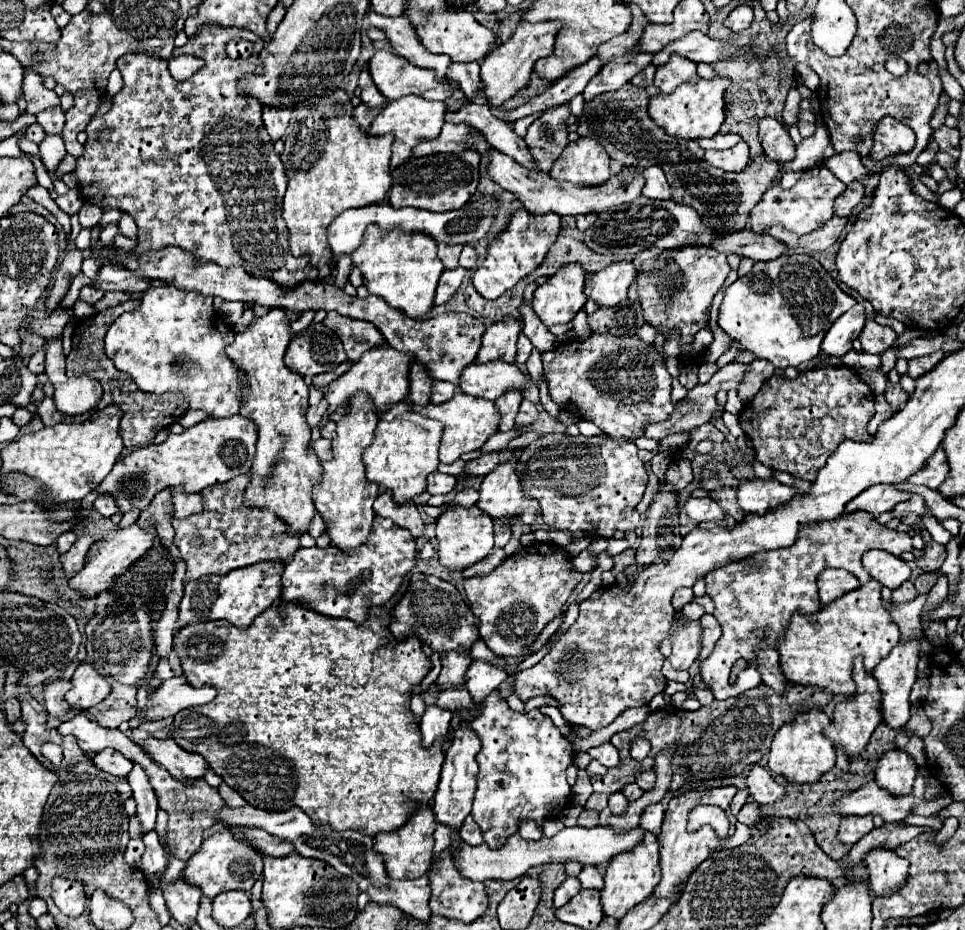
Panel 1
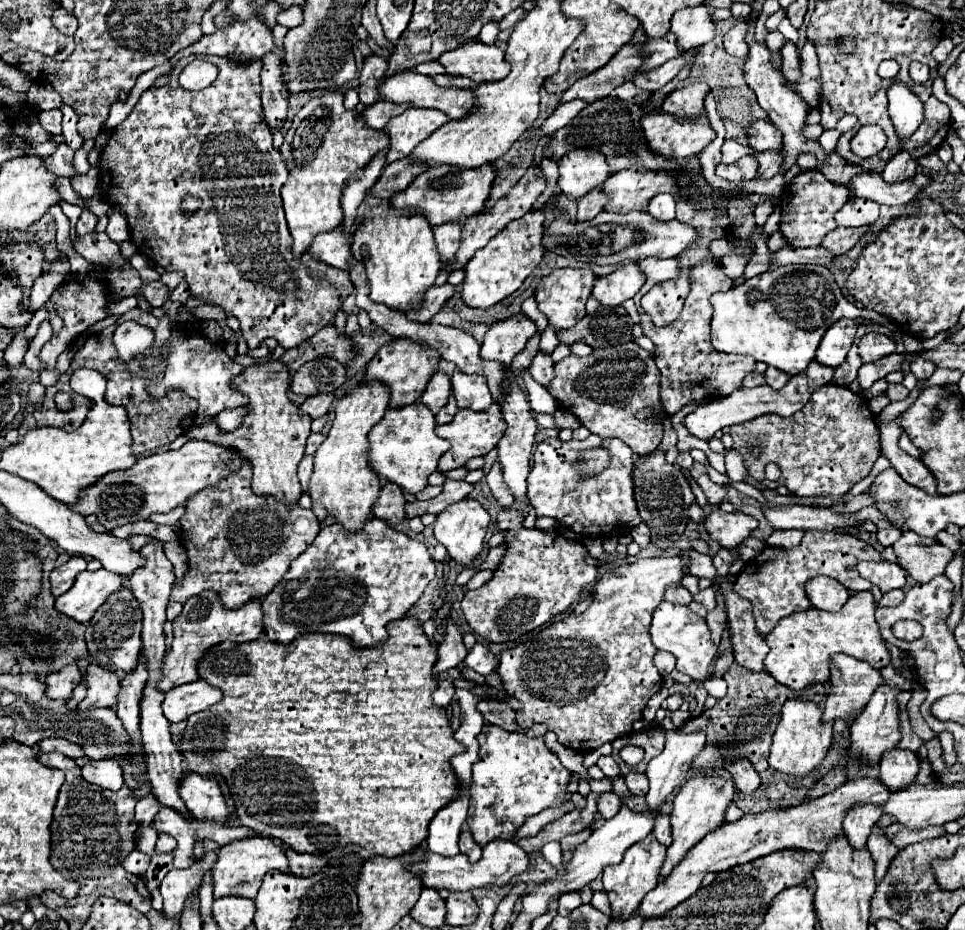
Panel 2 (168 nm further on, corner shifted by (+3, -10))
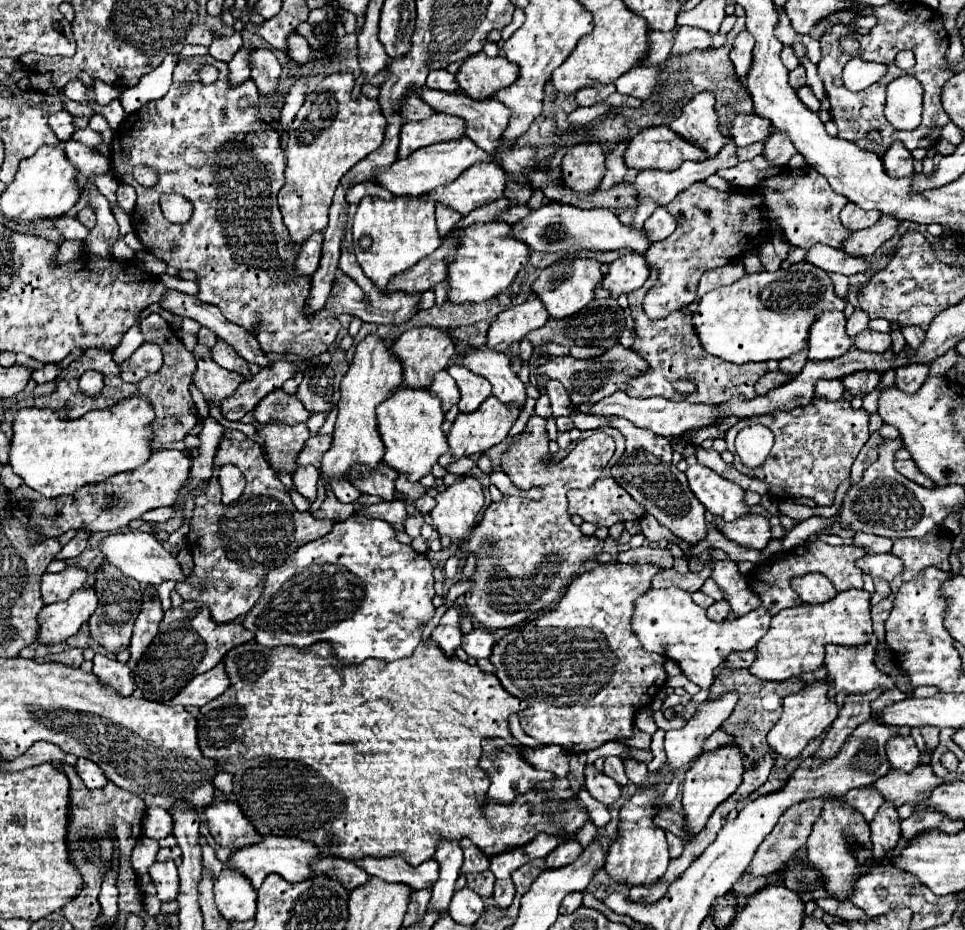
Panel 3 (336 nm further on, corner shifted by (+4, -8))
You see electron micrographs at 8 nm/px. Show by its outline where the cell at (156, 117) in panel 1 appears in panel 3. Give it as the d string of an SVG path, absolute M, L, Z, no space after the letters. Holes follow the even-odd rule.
M212 55L204 57L186 57L180 59L176 65L176 79L170 87L170 91L158 99L146 103L140 111L130 113L126 121L118 127L114 133L112 145L110 145L110 169L114 177L120 183L132 185L136 189L136 207L132 211L132 227L136 231L136 237L142 241L144 249L152 253L154 257L162 259L166 265L176 269L192 269L196 273L198 283L198 299L202 303L216 305L222 309L222 315L246 331L252 331L254 325L258 325L256 339L264 353L292 353L306 357L306 353L320 355L328 351L328 347L334 343L336 337L328 337L338 333L340 313L350 313L354 317L360 317L368 323L382 323L382 325L400 325L410 321L418 313L418 301L422 293L378 293L378 289L372 289L368 297L360 293L358 283L350 279L346 273L338 273L334 279L330 297L326 305L316 311L314 315L304 313L306 301L310 297L310 277L308 275L296 275L294 263L296 263L296 249L286 233L286 227L282 225L282 215L276 203L276 195L280 187L284 185L284 151L280 145L280 135L270 129L266 121L260 119L258 109L258 89L252 79L232 85L228 79L228 65L224 61L214 59ZM200 65L214 65L220 71L220 77L212 85L198 83L196 71ZM266 143L266 165L260 161L258 153L262 145ZM134 167L150 167L156 171L158 181L152 187L140 185L132 171ZM166 193L180 193L194 205L194 213L188 223L174 225L164 219L160 209L160 197Z

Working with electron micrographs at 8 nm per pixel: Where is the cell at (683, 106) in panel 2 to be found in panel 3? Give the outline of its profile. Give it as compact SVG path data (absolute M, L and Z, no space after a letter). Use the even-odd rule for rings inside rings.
M708 91L696 93L682 109L680 117L676 117L670 125L678 135L686 137L688 141L694 141L696 145L702 145L706 149L708 157L718 153L722 145L728 141L718 131L718 115L714 109L714 95Z

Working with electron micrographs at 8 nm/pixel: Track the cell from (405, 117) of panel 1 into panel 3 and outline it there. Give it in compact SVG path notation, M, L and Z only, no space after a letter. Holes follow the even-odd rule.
M434 113L424 121L406 121L400 133L398 157L404 159L412 151L448 139L458 139L464 135L464 121L456 115Z

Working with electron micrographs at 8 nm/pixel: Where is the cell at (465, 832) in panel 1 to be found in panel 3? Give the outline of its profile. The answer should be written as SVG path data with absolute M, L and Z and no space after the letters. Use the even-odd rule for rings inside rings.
M460 839L460 845L464 849L464 865L462 873L480 873L490 867L490 859L468 839Z

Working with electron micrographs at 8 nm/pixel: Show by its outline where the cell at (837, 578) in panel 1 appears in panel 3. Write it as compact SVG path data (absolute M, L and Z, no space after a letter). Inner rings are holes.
M812 573L812 575L802 575L796 577L792 581L792 589L800 595L800 599L804 603L824 603L836 597L836 589L830 583L828 577L820 575L820 573Z

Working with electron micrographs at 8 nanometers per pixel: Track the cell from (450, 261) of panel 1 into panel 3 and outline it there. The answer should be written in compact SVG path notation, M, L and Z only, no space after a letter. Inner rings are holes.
M436 205L436 221L438 221L438 233L440 237L446 237L446 233L450 233L450 229L462 219L460 213L454 213L452 209L444 207L444 205Z

